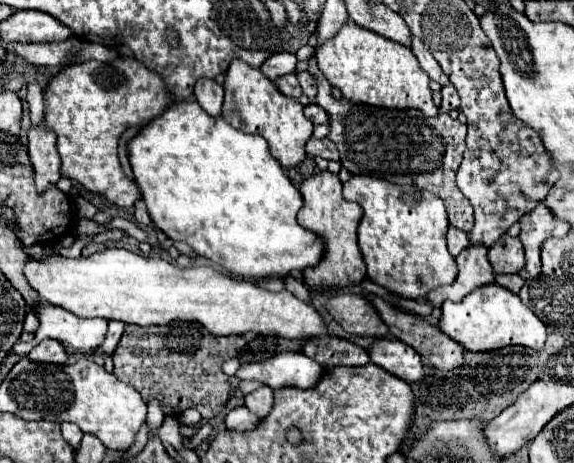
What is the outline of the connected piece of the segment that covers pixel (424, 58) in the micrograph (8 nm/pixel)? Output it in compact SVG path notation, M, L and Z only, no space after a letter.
M413 38L413 54L417 56L417 60L419 60L421 68L429 74L429 78L431 78L431 80L439 82L441 86L445 86L445 84L449 82L449 78L445 76L445 72L443 72L443 70L441 70L441 66L437 64L437 60L431 56L431 52L423 46L423 42L421 42L419 38Z

